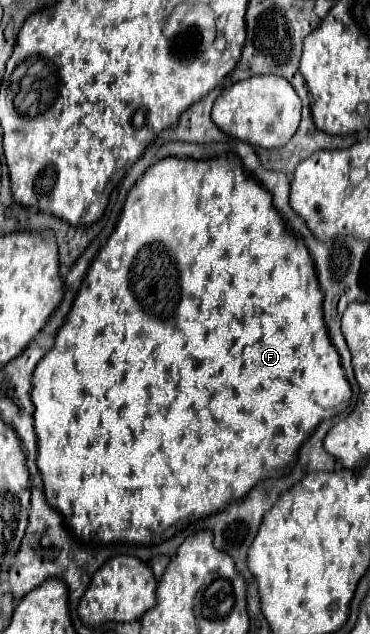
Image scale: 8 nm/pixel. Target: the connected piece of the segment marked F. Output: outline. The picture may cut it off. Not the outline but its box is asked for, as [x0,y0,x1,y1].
[32,156,352,544]

